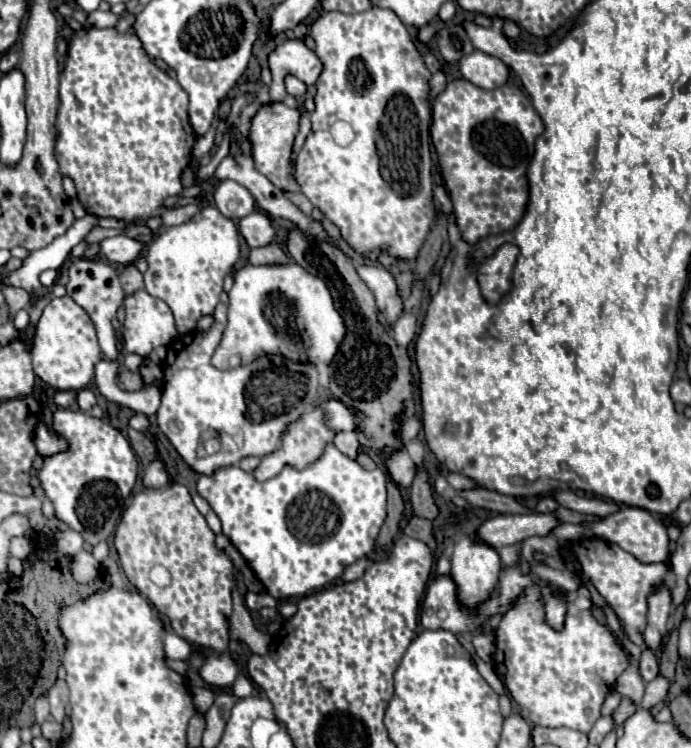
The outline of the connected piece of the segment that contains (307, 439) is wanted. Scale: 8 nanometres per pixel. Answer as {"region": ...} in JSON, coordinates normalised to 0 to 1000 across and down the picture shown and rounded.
{"region":[[[454,545],[446,556],[437,556],[417,578],[408,583],[408,594],[394,607],[382,610],[365,636],[399,636],[414,620],[425,626],[440,626],[452,615],[457,615],[469,596],[480,591],[480,575],[469,567],[469,548]]]}

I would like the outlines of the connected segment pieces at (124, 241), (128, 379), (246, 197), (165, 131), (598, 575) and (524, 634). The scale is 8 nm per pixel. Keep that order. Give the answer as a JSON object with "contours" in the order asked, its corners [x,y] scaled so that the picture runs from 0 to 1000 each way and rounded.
{"contours":[[[[165,316],[151,318],[145,326],[145,342],[151,342],[162,353],[188,353],[194,350],[203,337],[208,334],[208,326],[200,321],[191,321],[185,316]]],[[[182,492],[174,495],[171,513],[174,513],[177,521],[205,521],[208,519],[208,508],[205,508],[203,497],[188,497]]],[[[339,241],[315,243],[310,267],[324,289],[359,289],[368,281],[365,259]]],[[[127,35],[127,37],[119,37],[119,40],[107,43],[107,48],[101,51],[101,59],[98,59],[98,75],[96,75],[93,94],[87,99],[87,128],[84,128],[84,134],[87,136],[84,136],[81,190],[78,190],[81,214],[84,214],[84,222],[87,222],[87,233],[107,241],[110,254],[113,254],[113,267],[124,278],[127,286],[136,286],[142,291],[162,289],[162,291],[171,291],[171,294],[230,289],[234,293],[234,303],[249,303],[272,295],[272,291],[278,291],[287,283],[284,273],[272,273],[272,275],[266,275],[266,285],[263,278],[259,278],[259,285],[242,285],[243,281],[236,273],[243,262],[255,262],[255,259],[263,257],[260,233],[275,217],[275,206],[278,206],[278,198],[281,198],[281,190],[284,190],[284,179],[281,179],[281,174],[272,163],[272,150],[269,150],[272,147],[272,126],[266,123],[266,118],[258,112],[255,104],[246,104],[237,94],[232,94],[217,80],[217,75],[211,72],[211,67],[208,67],[208,61],[205,61],[205,56],[197,45],[191,45],[191,43],[174,45],[165,37],[145,40],[145,37],[136,37],[136,35]]],[[[851,719],[839,725],[828,725],[828,735],[842,751],[842,765],[854,773],[854,778],[863,783],[868,797],[889,813],[894,821],[909,853],[918,861],[929,861],[929,845],[935,834],[935,799],[938,791],[944,791],[944,781],[949,775],[961,775],[967,757],[964,754],[926,754],[915,741],[903,738],[891,727],[880,727],[868,719]]],[[[839,783],[834,791],[822,794],[822,832],[816,845],[799,845],[787,834],[787,813],[781,807],[781,786],[761,786],[758,797],[735,816],[718,842],[718,872],[712,877],[718,901],[729,906],[732,922],[744,939],[750,939],[753,952],[770,971],[790,973],[828,973],[839,979],[854,979],[860,965],[868,960],[868,947],[880,925],[889,922],[891,906],[909,890],[909,874],[889,858],[886,845],[865,834],[854,821],[854,791]]]]}

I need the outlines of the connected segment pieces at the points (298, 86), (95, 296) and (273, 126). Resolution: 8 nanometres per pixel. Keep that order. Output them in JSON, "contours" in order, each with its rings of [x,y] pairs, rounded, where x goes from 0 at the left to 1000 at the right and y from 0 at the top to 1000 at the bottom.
{"contours":[[[[417,99],[417,102],[411,104],[411,112],[414,112],[417,126],[423,126],[423,128],[428,128],[428,131],[437,131],[437,128],[443,126],[443,112],[440,112],[437,107],[431,107],[428,102],[423,102],[423,99]]],[[[110,345],[101,356],[101,377],[96,380],[96,390],[113,409],[119,409],[124,414],[124,420],[136,430],[151,479],[168,481],[171,468],[168,468],[162,428],[179,404],[179,388],[174,382],[174,372],[171,372],[168,358],[162,353],[156,353],[151,345]]],[[[391,136],[373,144],[370,155],[365,158],[365,171],[359,179],[359,187],[365,193],[365,214],[368,225],[382,233],[399,251],[408,257],[434,257],[434,249],[425,235],[425,219],[423,219],[423,195],[425,184],[434,174],[434,155],[443,150],[440,142],[417,144],[411,136]]]]}

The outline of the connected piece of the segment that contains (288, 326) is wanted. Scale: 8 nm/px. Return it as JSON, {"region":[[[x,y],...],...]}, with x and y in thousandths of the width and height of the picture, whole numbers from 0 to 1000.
{"region":[[[359,353],[342,364],[342,374],[330,396],[333,396],[330,433],[321,449],[321,460],[307,479],[307,487],[313,487],[315,492],[327,492],[330,481],[339,476],[344,476],[350,484],[362,484],[370,476],[379,476],[388,471],[405,471],[408,476],[417,476],[425,484],[452,481],[452,487],[457,489],[475,487],[480,484],[480,476],[492,463],[492,455],[498,452],[498,433],[480,406],[480,396],[475,385],[469,385],[469,374],[440,364],[440,358],[434,358],[431,353],[417,353],[417,356]]]}

